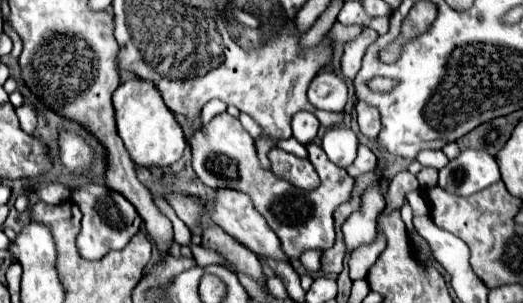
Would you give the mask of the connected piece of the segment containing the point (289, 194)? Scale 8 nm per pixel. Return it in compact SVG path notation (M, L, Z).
M229 113L217 115L207 127L199 129L191 137L191 151L193 151L193 171L207 187L213 189L229 187L243 191L251 197L255 209L265 217L267 225L277 233L281 249L289 261L297 261L301 253L309 249L325 251L333 245L335 241L333 211L337 209L337 205L349 199L353 189L353 179L347 175L345 169L333 165L317 143L307 145L309 161L315 165L321 179L321 185L313 191L297 189L285 179L275 177L271 171L261 169L253 137L243 129L239 119L231 117Z

